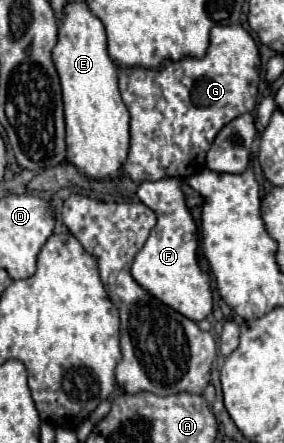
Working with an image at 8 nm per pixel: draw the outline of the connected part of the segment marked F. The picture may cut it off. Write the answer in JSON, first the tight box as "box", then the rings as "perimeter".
{"box":[132,177,212,321],"perimeter":[[[166,177],[160,181],[144,181],[138,189],[138,199],[156,211],[158,223],[152,229],[148,241],[138,251],[132,263],[134,281],[154,295],[160,303],[172,307],[192,321],[202,321],[212,313],[212,291],[208,277],[198,267],[198,235],[196,223],[184,203],[184,195],[180,191],[180,183],[176,177]]]}

